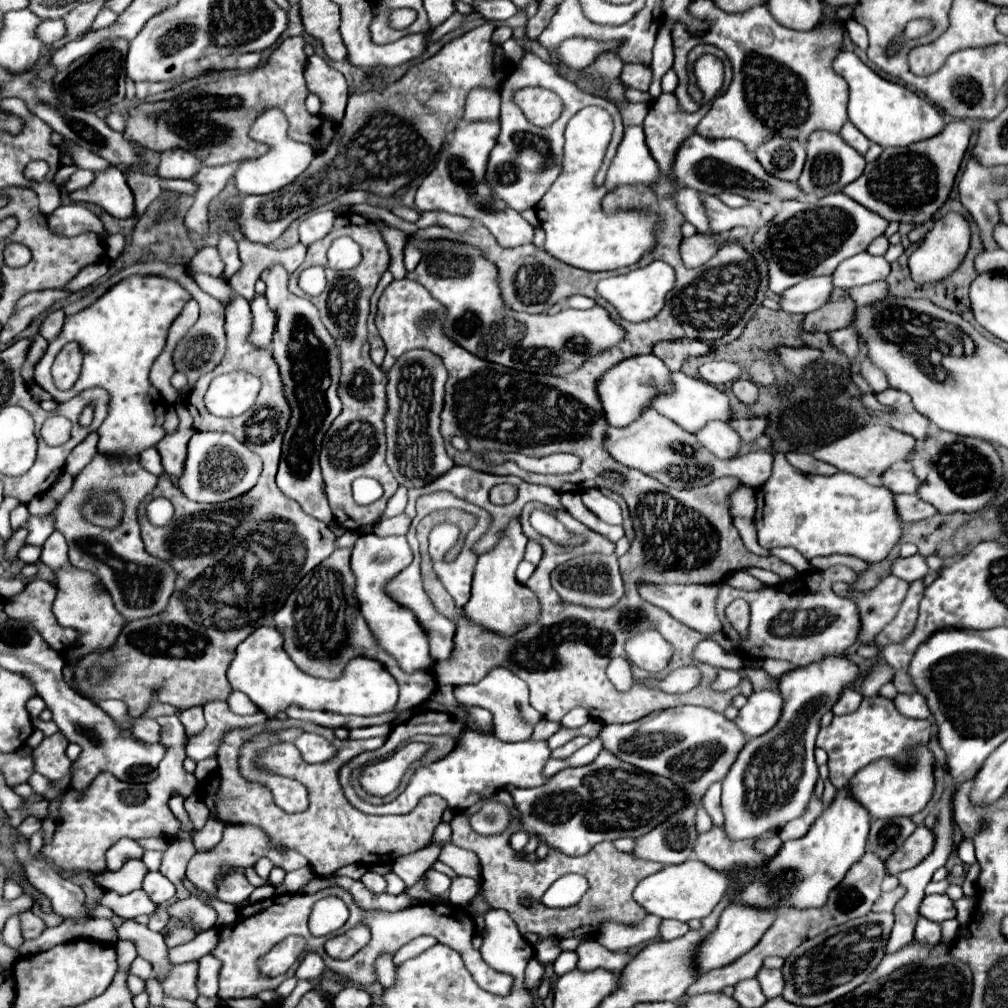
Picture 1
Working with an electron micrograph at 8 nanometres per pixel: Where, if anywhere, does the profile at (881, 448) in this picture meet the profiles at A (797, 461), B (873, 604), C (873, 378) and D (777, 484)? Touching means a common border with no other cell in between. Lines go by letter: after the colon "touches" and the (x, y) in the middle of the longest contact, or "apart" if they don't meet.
A: touches (824, 461)
B: apart
C: apart
D: touches (852, 474)

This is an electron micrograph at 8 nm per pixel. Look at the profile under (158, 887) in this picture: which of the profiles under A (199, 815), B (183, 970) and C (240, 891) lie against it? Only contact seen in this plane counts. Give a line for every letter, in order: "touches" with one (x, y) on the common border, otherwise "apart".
A: apart
B: apart
C: apart

